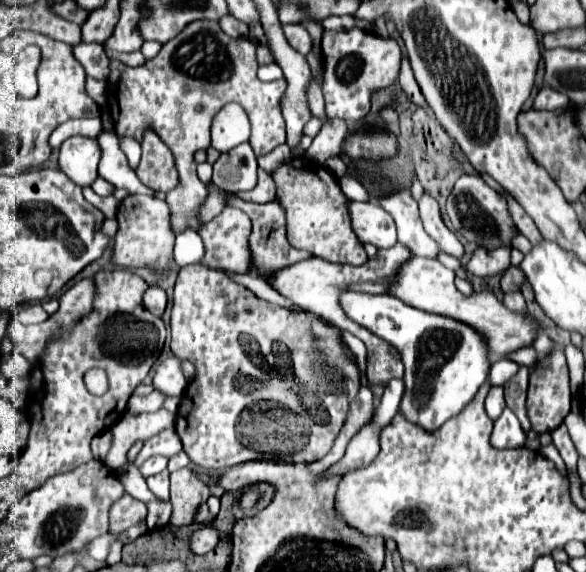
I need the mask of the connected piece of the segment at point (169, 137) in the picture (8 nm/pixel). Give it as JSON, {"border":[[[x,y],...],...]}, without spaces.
{"border":[[[194,21],[186,25],[182,33],[162,45],[154,59],[140,67],[128,67],[116,59],[112,59],[110,65],[108,109],[116,133],[142,143],[144,129],[152,129],[174,155],[180,183],[166,193],[174,235],[184,233],[184,229],[200,231],[202,223],[198,219],[198,209],[208,197],[208,187],[204,187],[196,175],[194,153],[210,147],[210,123],[220,107],[226,103],[240,103],[244,107],[252,125],[250,145],[258,157],[286,141],[284,117],[280,111],[286,81],[262,83],[256,77],[258,61],[254,43],[250,39],[228,37],[216,21]]]}

